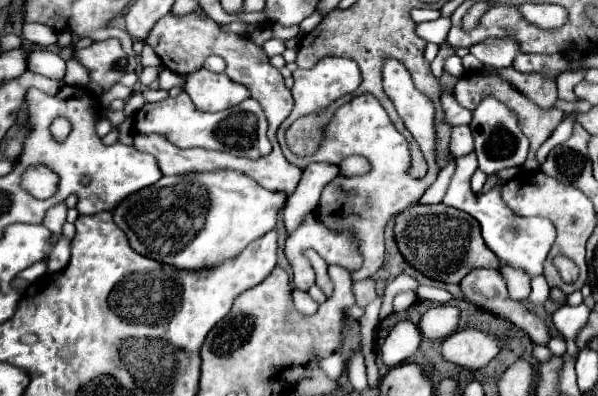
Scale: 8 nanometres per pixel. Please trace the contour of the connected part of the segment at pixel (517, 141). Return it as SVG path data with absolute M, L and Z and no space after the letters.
M484 98L482 104L474 110L470 130L476 144L478 164L484 174L498 174L504 168L524 164L526 154L528 154L528 138L522 134L516 116L502 102L494 98Z

